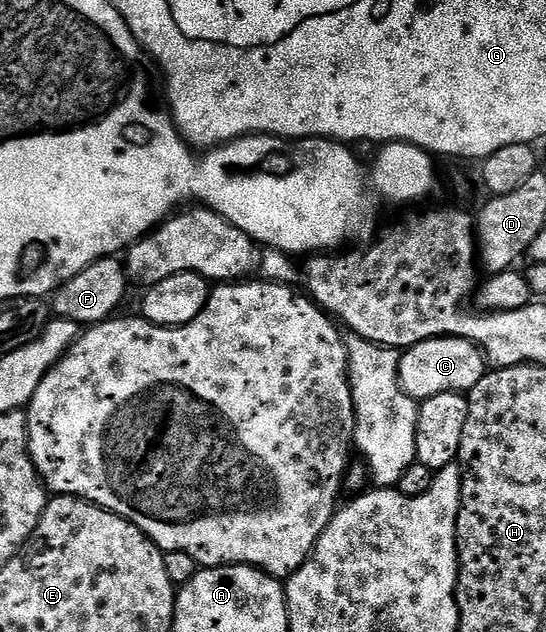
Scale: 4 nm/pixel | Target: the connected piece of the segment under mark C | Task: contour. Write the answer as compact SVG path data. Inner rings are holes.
M436 336L401 352L399 382L412 400L435 398L440 392L467 394L487 371L485 353L477 345L458 336Z

